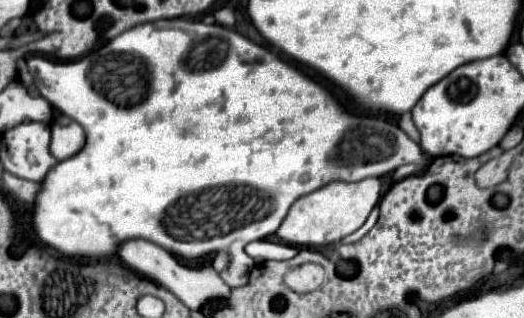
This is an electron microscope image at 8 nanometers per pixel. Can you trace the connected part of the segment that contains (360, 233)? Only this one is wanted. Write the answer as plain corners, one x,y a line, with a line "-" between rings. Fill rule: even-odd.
374,207
374,211
370,213
370,217
368,217
368,221
356,231
356,233
352,233
352,235
348,235
348,237
344,237
342,239
342,243
356,243
356,241
360,241
372,227
374,227
374,223
376,223
376,219
378,219
378,207

